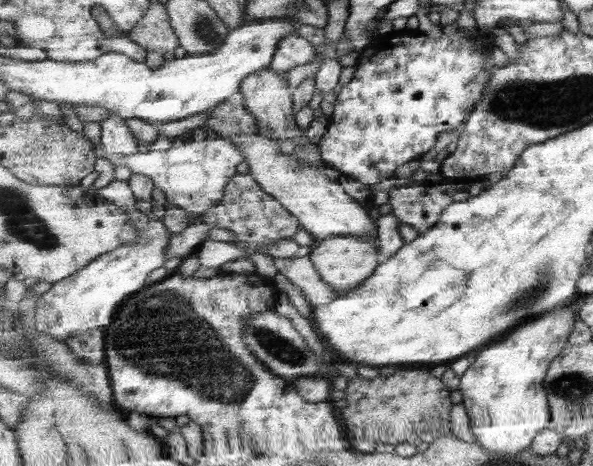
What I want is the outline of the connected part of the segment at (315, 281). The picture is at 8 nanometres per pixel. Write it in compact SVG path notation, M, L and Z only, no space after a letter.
M309 254L293 259L275 258L273 262L278 273L298 286L312 307L329 304L341 295L335 287L322 280Z

